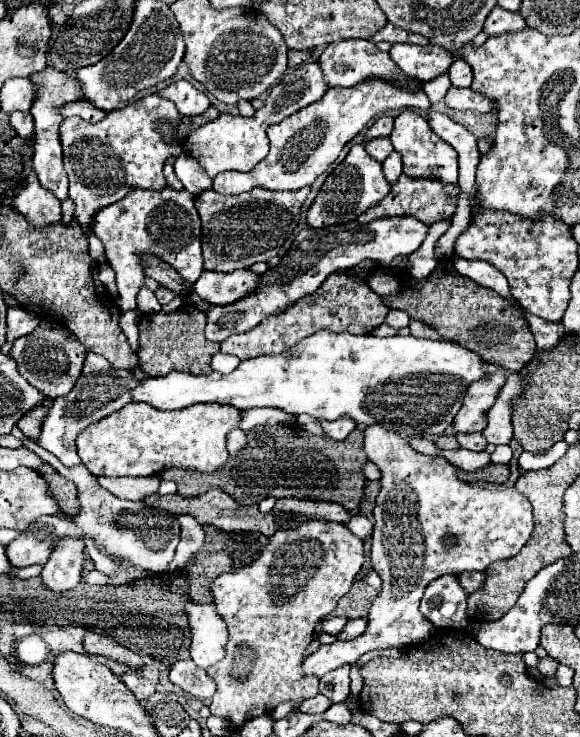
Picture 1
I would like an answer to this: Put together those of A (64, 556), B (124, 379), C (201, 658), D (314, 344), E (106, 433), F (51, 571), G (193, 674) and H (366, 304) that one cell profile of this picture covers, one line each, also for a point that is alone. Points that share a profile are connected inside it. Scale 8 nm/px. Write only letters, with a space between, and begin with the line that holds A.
A F
B
C
D
E
G
H

